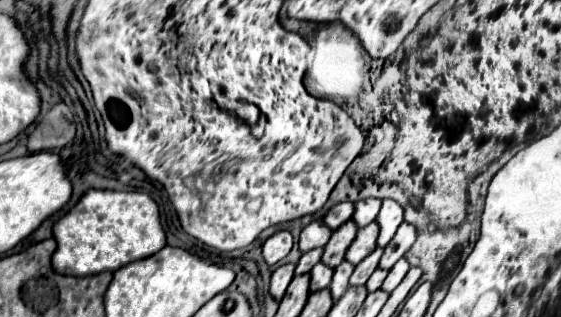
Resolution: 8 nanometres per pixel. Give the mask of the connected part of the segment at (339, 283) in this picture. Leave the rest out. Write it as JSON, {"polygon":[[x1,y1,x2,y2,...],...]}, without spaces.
{"polygon":[[342,261,336,269,334,269,334,277,328,285,328,291,332,293,332,299,338,301,342,297,342,293,346,291,348,287,348,279,350,279,350,273,354,271,354,265,348,263,348,261]]}

